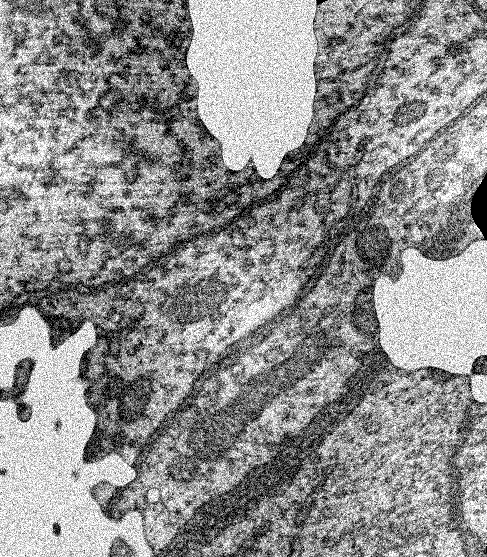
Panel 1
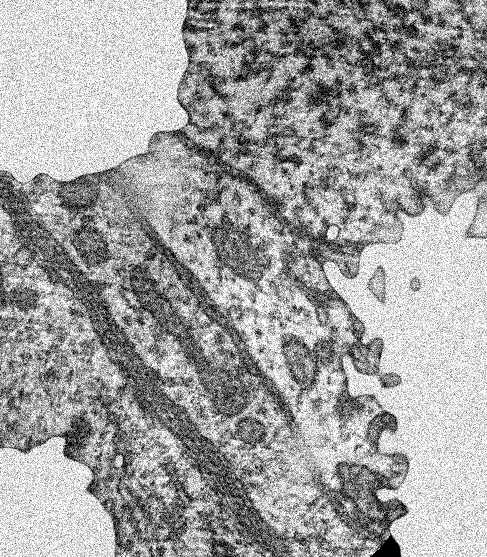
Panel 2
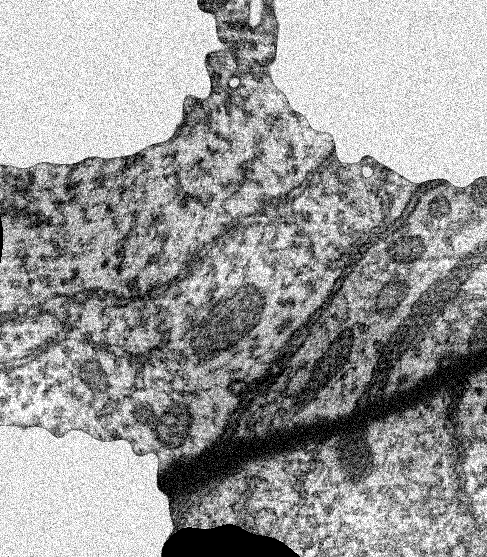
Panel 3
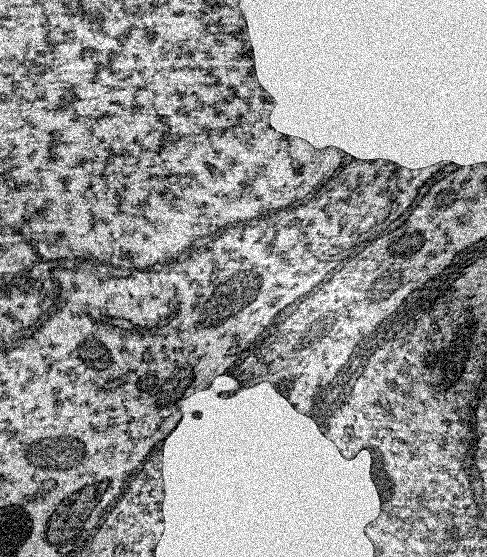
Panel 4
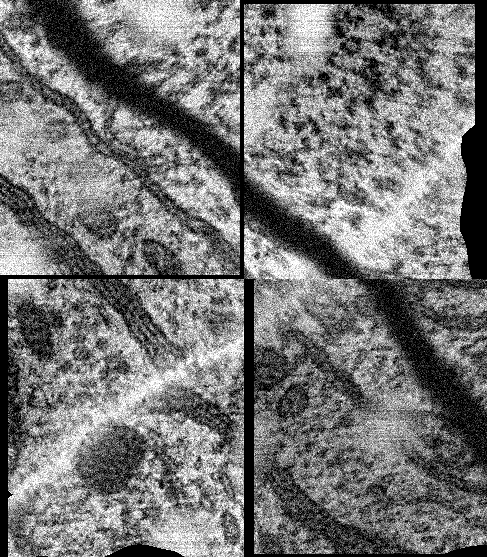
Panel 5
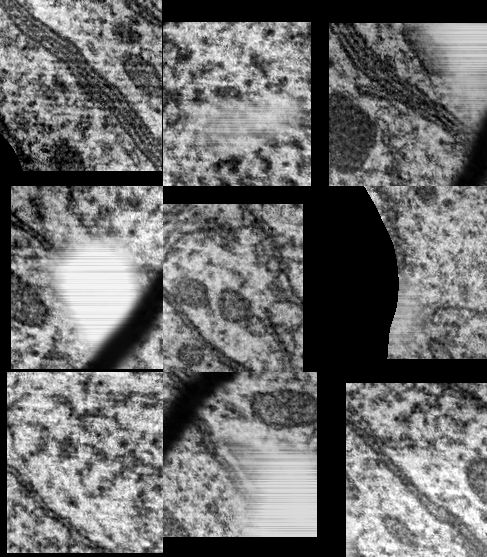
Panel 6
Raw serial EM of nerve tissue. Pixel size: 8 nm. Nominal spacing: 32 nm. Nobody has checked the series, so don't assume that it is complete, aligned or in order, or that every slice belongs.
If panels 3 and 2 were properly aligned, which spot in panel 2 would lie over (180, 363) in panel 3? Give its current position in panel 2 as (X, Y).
(277, 289)

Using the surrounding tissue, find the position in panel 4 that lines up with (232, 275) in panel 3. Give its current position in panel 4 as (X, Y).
(231, 263)

